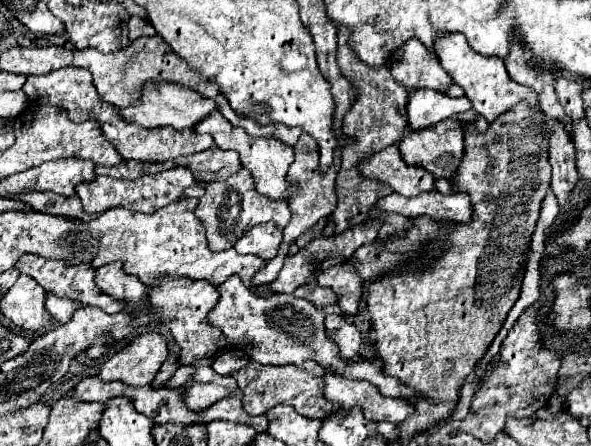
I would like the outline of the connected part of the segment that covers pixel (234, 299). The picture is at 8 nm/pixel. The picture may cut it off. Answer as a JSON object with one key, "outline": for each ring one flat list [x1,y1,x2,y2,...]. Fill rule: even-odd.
{"outline":[[230,276,220,290,220,302,210,312,208,320,224,332,224,336,236,346,242,346,242,350,248,352,248,356,260,364,274,364,274,366,286,366,286,364,302,364,304,360,316,360,322,368,336,368,336,372,344,372,350,380,368,380,384,396,392,398,412,398,416,392,408,386,404,386,394,376,386,376,378,366,374,366,368,360,358,362,346,362,340,358,336,342,328,340,326,328,324,328,324,312,318,310,312,302,298,298,294,294,272,294,270,298,262,298,252,294,238,276]]}

